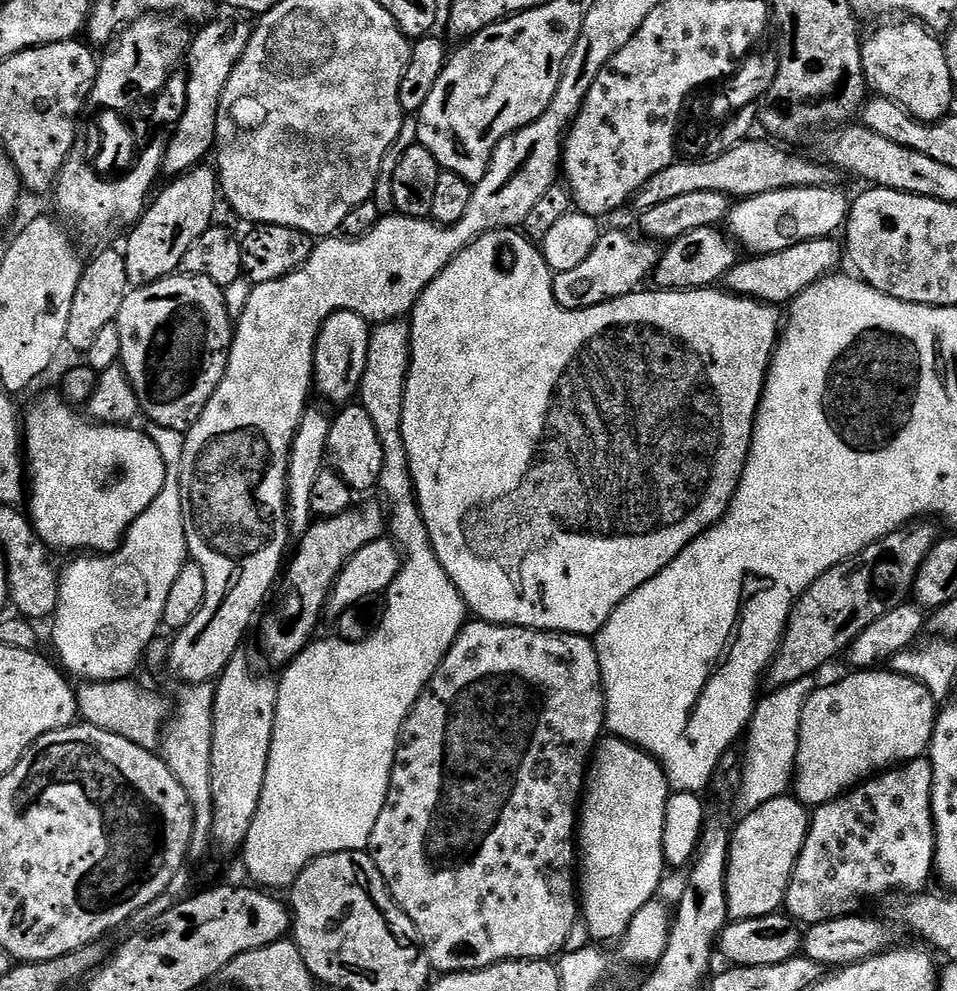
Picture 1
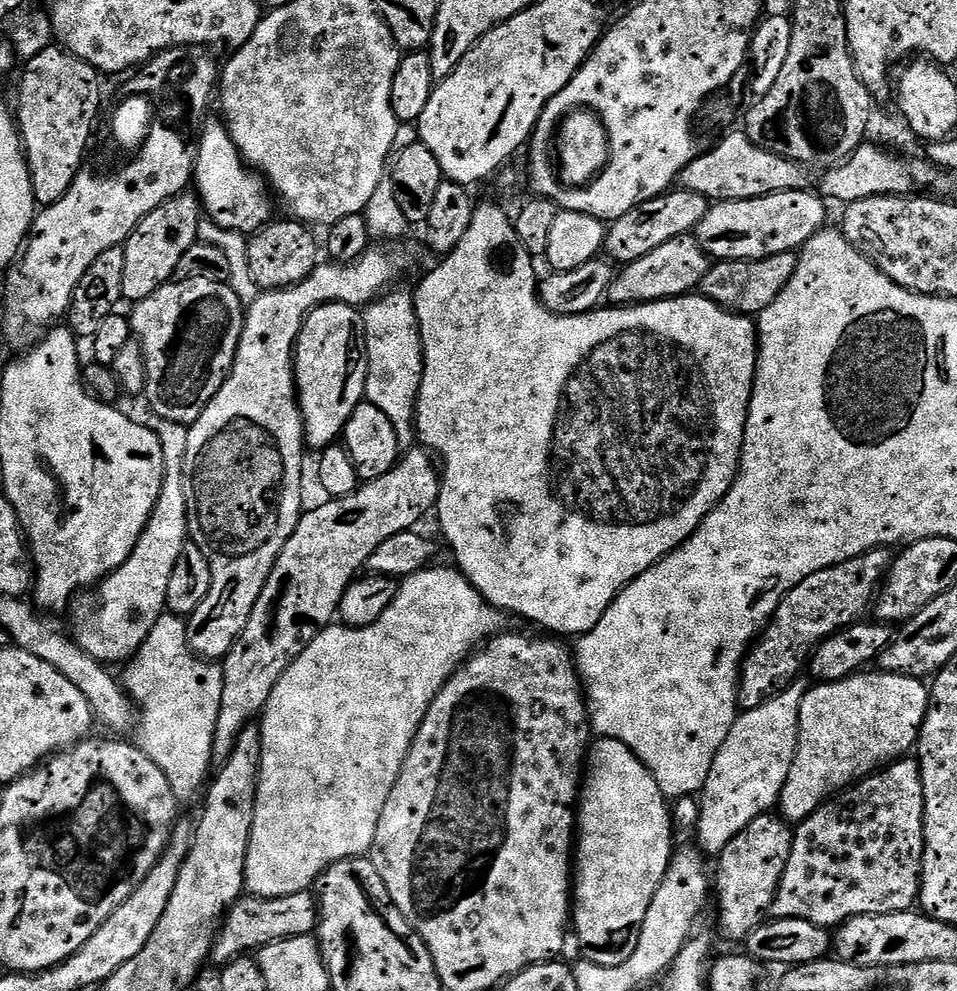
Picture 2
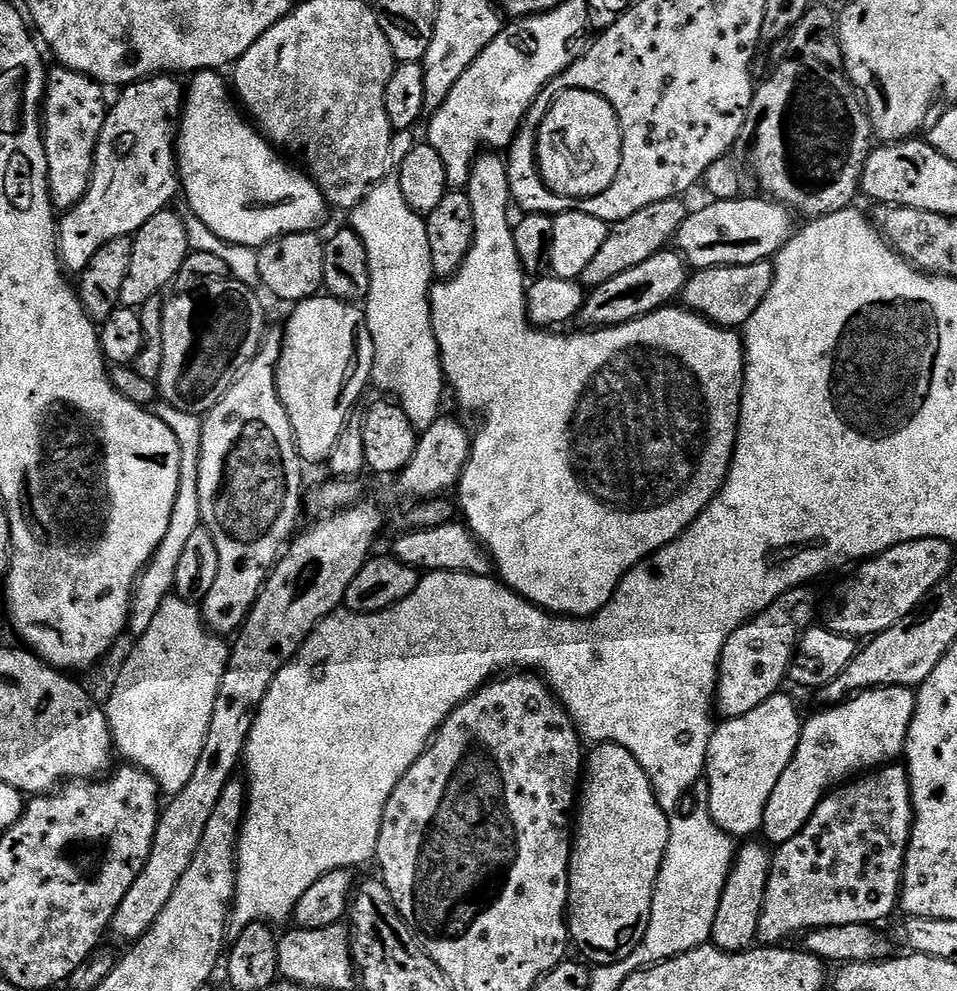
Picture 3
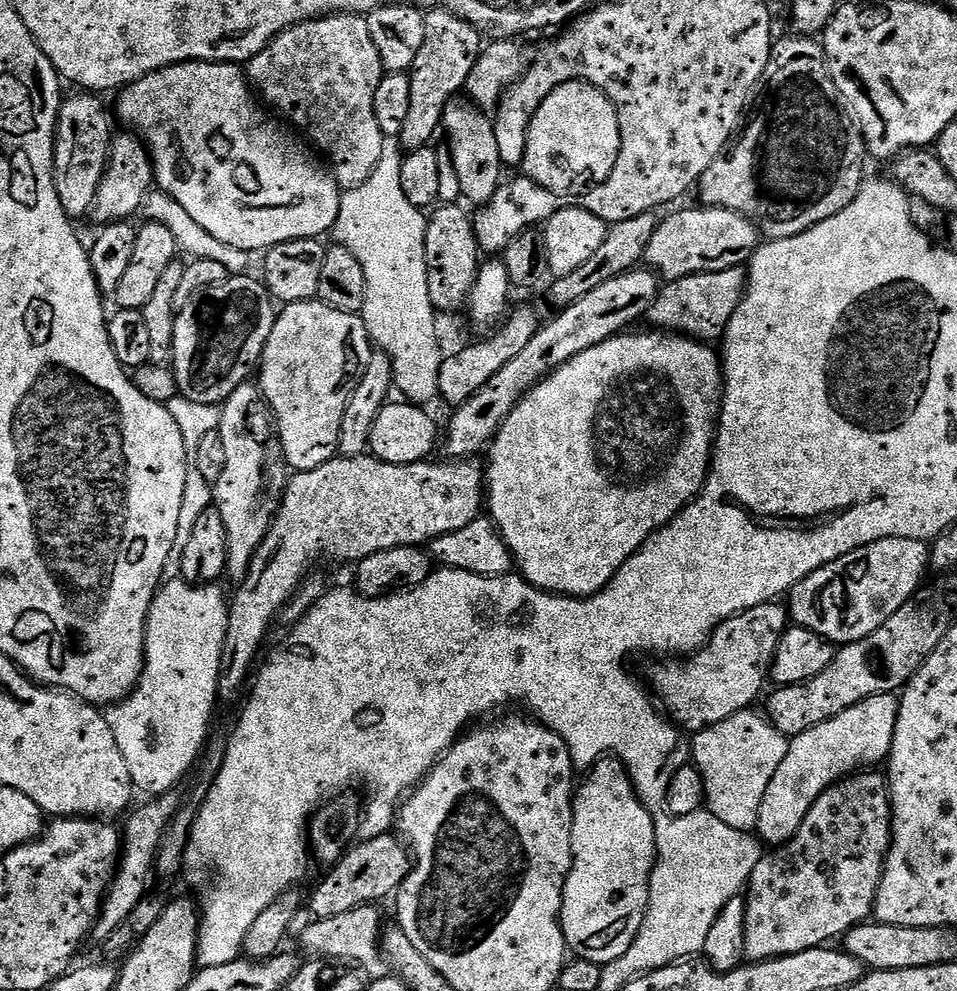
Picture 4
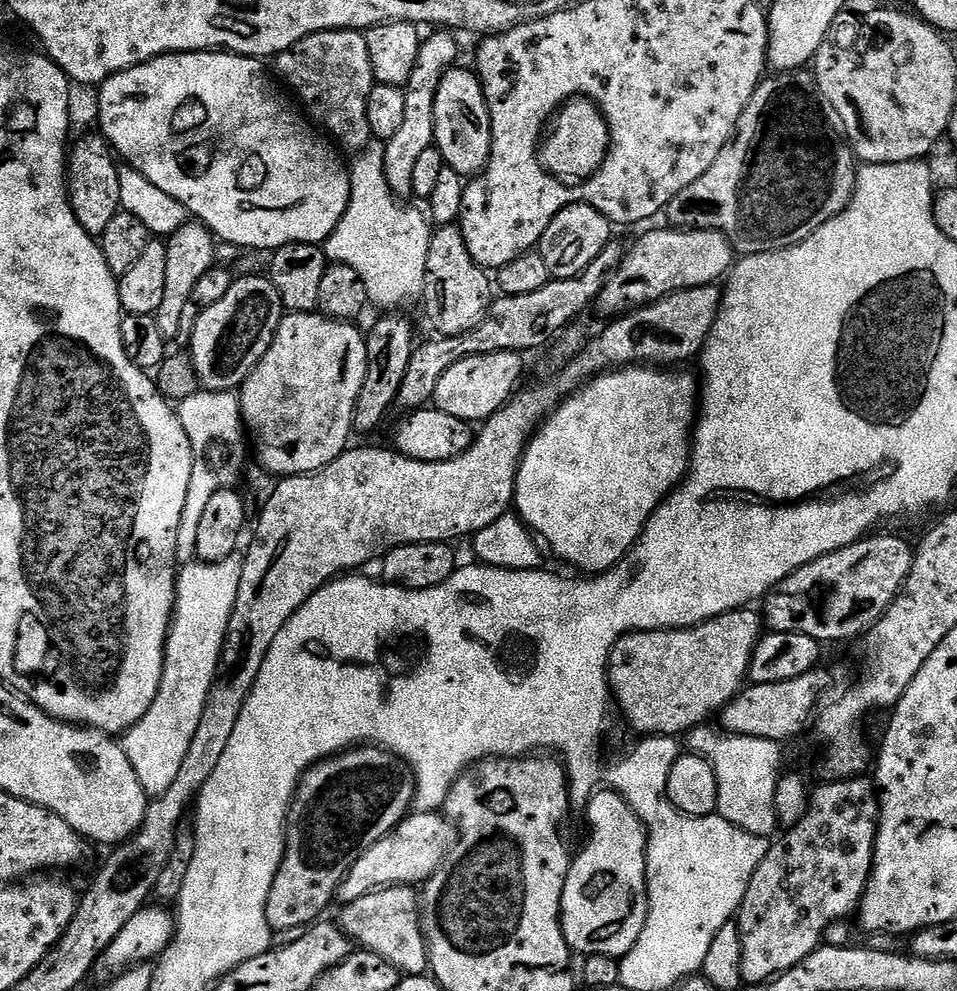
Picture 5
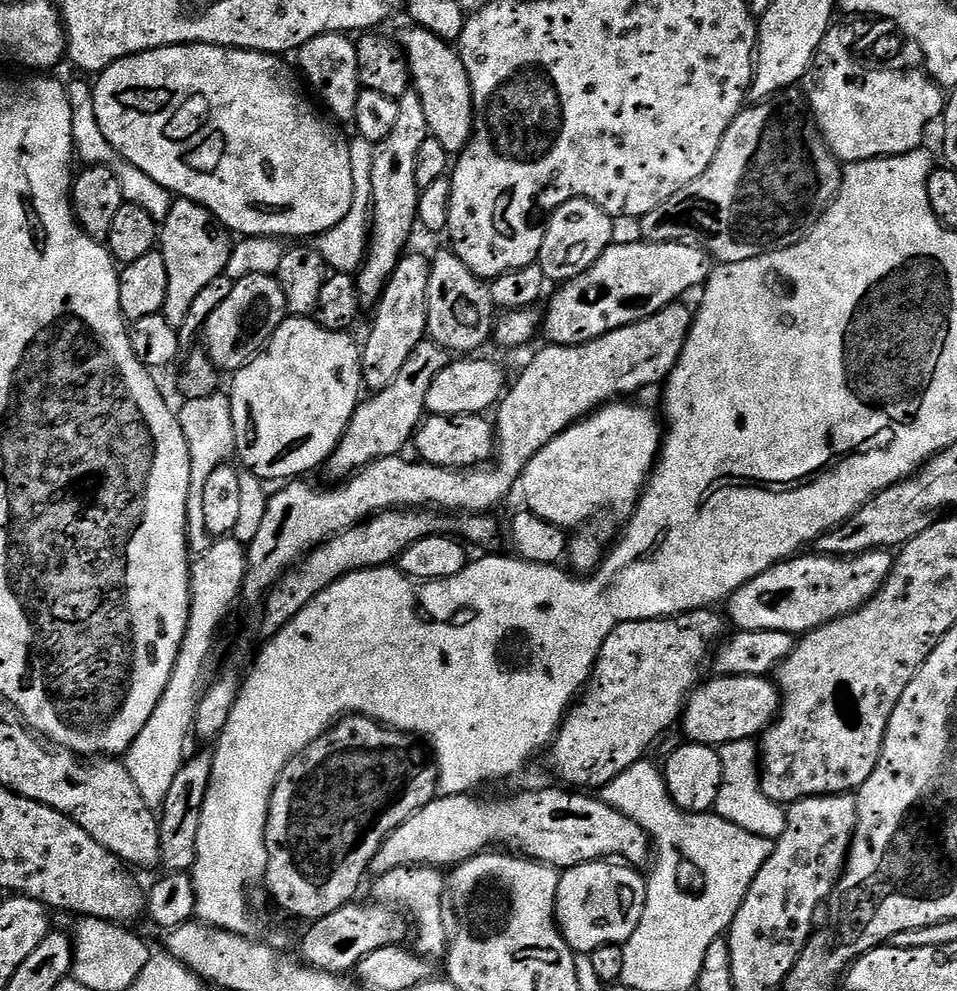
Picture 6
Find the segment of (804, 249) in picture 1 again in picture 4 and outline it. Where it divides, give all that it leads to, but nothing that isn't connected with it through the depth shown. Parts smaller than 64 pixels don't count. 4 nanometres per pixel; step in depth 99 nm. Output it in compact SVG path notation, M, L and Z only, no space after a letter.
M743 267L690 274L686 278L669 280L661 287L656 301L650 306L647 323L650 322L652 324L649 325L666 332L683 334L693 340L719 341L730 326L730 318L734 318L734 310L738 310L747 287L748 274Z

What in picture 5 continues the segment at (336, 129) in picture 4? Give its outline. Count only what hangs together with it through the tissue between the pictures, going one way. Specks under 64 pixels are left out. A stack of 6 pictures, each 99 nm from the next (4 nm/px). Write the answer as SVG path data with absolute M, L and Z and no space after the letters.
M339 28L333 32L310 34L275 57L274 64L275 75L292 87L291 95L302 108L304 103L303 111L307 119L325 133L328 131L327 135L341 149L344 147L349 154L355 154L374 139L370 122L366 119L366 98L370 98L370 90L376 79L370 66L370 52L366 50L363 31L351 32Z

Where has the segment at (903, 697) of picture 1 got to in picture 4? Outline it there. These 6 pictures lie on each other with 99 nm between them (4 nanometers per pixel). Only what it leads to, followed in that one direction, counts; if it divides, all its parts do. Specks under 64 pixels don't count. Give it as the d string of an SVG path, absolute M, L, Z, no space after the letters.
M878 694L874 698L866 698L866 702L858 702L858 706L850 706L842 714L830 718L830 722L822 722L822 726L814 726L814 730L806 730L802 734L791 737L788 742L788 753L782 758L782 766L770 778L770 786L766 790L766 798L762 798L762 810L758 814L755 831L759 839L768 846L779 846L799 834L802 822L806 822L806 814L810 814L810 806L818 802L818 798L832 784L843 780L861 770L880 766L887 761L892 743L894 728L898 726L899 699L892 694Z

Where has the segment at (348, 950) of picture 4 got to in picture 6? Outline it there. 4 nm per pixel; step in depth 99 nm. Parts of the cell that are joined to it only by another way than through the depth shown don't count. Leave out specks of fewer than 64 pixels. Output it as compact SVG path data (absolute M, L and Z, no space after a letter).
M436 866L395 868L371 881L371 899L375 903L395 906L407 913L413 921L416 919L421 924L416 932L414 948L428 958L433 958L432 956L438 955L439 952L441 955L446 948L446 932L444 936L443 926L436 924L440 920L440 903L446 900L446 876L440 872L443 871Z

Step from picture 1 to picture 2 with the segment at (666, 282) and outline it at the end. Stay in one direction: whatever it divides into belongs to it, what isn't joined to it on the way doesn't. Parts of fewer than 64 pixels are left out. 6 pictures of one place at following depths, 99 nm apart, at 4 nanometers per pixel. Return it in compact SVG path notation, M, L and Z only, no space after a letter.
M695 235L681 236L679 240L666 242L666 246L658 246L658 250L650 250L646 258L638 258L638 262L623 265L612 277L607 303L612 306L649 304L695 293L702 278L706 278L709 267L710 258L696 241Z

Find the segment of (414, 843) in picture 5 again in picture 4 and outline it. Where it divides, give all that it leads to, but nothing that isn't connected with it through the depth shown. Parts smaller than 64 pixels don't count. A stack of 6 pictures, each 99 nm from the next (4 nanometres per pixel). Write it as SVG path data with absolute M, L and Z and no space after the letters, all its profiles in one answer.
M395 835L375 836L373 840L364 840L349 847L337 864L331 865L324 876L324 881L306 900L306 908L313 913L315 919L334 918L337 914L346 914L346 910L354 910L363 904L375 905L376 900L395 897L400 883L408 876L414 863L409 849L403 839Z

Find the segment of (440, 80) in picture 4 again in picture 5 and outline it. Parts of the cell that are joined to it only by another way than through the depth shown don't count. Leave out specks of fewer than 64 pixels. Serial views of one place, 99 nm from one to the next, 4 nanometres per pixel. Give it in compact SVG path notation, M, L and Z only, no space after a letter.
M436 30L433 36L423 37L418 50L418 62L414 66L414 74L410 74L403 90L406 94L406 111L402 127L384 145L384 166L386 182L392 195L397 198L412 196L411 175L414 174L414 161L421 156L422 150L433 147L434 134L434 94L438 90L438 82L445 71L457 63L460 48L451 31Z

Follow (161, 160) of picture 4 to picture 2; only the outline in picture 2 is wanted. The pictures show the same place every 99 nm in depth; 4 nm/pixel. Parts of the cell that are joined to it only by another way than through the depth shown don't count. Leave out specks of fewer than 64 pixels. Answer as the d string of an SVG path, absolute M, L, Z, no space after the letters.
M209 119L200 134L200 149L196 155L194 177L194 188L197 188L195 191L207 219L226 230L245 234L257 232L273 219L273 197L266 188L260 188L261 177L245 164L235 142L230 138L227 127L219 119L216 120Z

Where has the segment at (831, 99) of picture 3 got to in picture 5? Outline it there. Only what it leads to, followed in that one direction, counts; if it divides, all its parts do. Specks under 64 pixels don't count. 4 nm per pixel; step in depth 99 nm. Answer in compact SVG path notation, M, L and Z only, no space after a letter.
M808 70L776 72L761 80L760 85L754 90L746 110L740 115L740 120L736 124L735 136L729 140L727 146L722 150L722 154L718 154L718 158L714 158L714 166L710 166L710 170L706 170L706 174L702 174L702 178L698 178L698 182L690 182L690 186L686 186L686 190L682 190L682 194L678 194L678 198L674 198L668 203L667 223L674 228L701 228L711 232L720 232L730 242L733 253L739 254L741 257L763 252L777 252L802 243L806 238L810 238L810 234L814 234L814 230L818 230L818 226L830 222L830 218L834 218L839 212L846 210L856 189L857 171L856 154L852 151L852 146L841 129L838 110L834 110L834 106L830 106L830 102L826 102L815 75Z

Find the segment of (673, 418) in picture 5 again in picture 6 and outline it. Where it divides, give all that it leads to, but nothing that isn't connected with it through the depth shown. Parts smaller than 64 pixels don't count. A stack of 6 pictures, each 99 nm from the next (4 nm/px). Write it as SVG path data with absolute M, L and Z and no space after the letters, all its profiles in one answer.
M613 402L596 409L590 416L585 416L558 434L526 466L522 477L524 500L527 511L565 530L576 530L589 522L595 521L599 512L607 508L620 508L623 504L635 505L650 472L648 452L652 458L659 457L662 443L662 420L648 408L636 402Z

